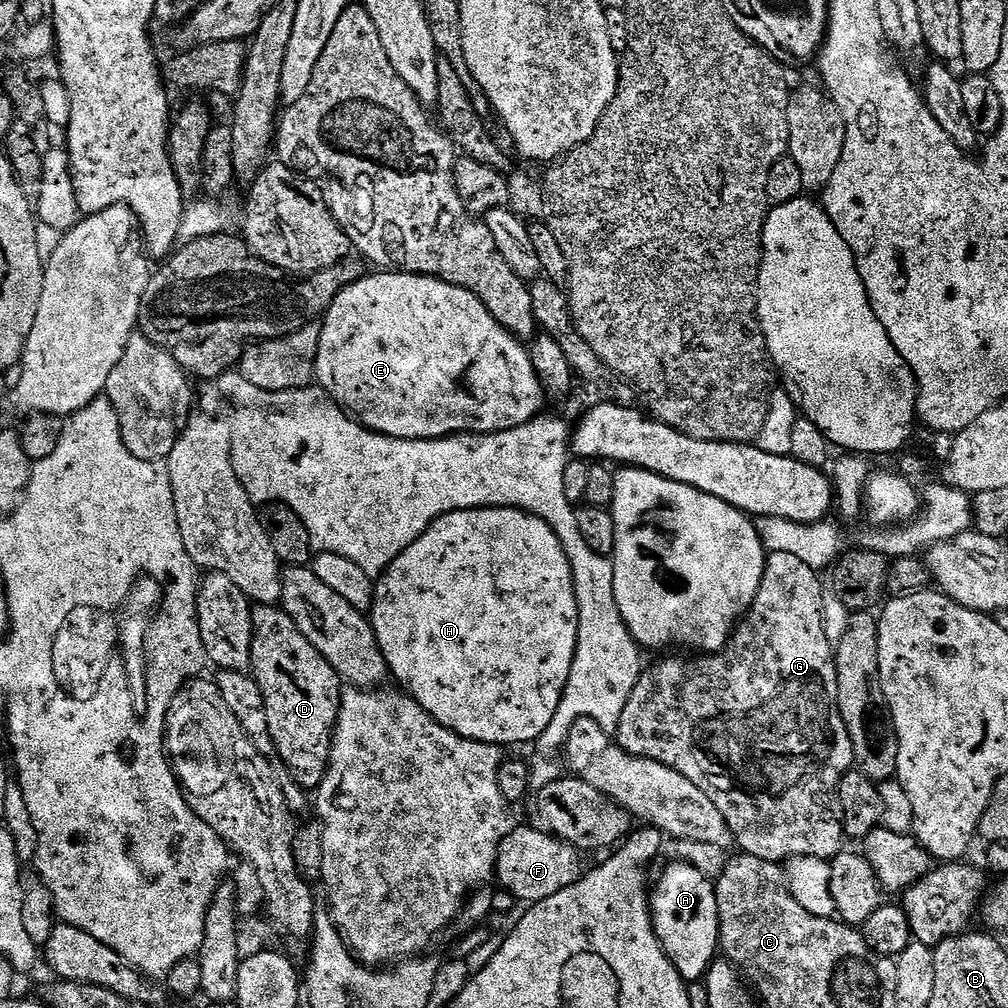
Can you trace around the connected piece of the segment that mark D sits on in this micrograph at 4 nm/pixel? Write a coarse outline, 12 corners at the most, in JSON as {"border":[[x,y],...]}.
{"border":[[283,608],[252,610],[252,666],[278,760],[328,769],[342,681]]}

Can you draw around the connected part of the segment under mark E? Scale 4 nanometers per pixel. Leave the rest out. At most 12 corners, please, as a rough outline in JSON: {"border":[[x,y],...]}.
{"border":[[347,284],[314,380],[399,440],[541,415],[529,349],[474,293]]}

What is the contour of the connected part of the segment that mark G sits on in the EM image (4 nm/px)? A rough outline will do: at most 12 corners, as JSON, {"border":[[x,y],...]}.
{"border":[[771,553],[724,649],[614,733],[745,856],[831,861],[856,755],[817,569]]}

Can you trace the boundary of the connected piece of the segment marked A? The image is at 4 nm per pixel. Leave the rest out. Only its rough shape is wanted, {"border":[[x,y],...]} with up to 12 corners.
{"border":[[672,864],[651,885],[658,942],[685,982],[720,947],[713,881]]}

